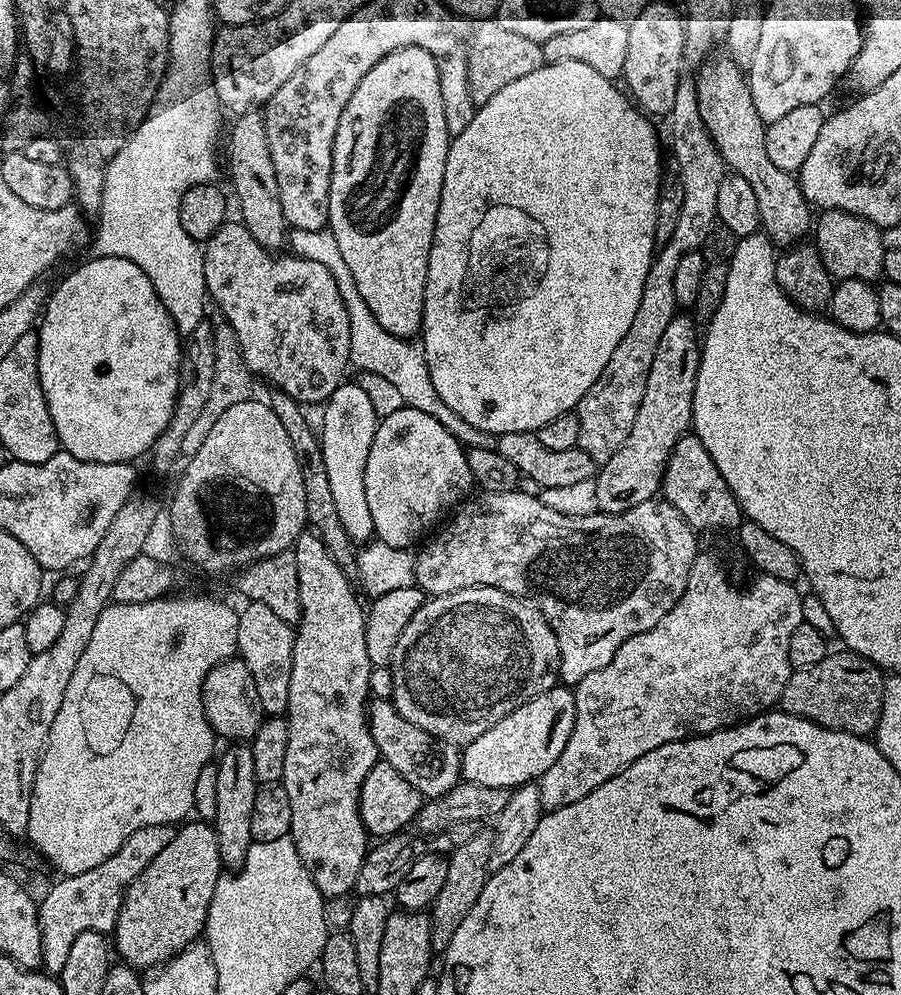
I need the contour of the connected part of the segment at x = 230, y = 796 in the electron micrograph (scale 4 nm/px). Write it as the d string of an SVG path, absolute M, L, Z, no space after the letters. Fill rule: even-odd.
M232 742L221 754L216 769L218 770L218 810L214 827L218 838L220 863L225 869L235 870L243 864L250 846L254 843L250 834L250 814L254 814L254 798L258 781L254 774L254 754L244 742Z

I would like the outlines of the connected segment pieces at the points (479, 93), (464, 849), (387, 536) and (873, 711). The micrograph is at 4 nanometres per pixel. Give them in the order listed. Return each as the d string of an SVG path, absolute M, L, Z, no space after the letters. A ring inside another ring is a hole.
M480 18L475 21L468 38L468 85L473 104L479 106L490 102L502 86L518 82L525 74L536 74L543 66L541 41L522 38L522 34L513 34L506 30L495 18Z
M484 826L468 842L451 849L446 866L446 883L442 885L442 890L438 890L438 898L430 909L433 953L443 953L454 930L458 930L458 926L462 926L462 918L466 918L466 914L470 914L474 902L478 902L478 894L482 894L482 886L486 886L490 875L491 845L492 828Z
M405 406L377 423L370 458L366 458L366 502L370 506L370 518L374 518L375 539L379 543L411 549L412 543L431 524L441 523L440 515L447 508L455 509L473 488L465 445L458 443L442 422L430 414L422 414L422 410Z
M839 651L824 656L822 662L814 666L795 669L782 690L779 707L791 716L809 720L823 728L832 728L835 732L871 737L882 714L885 673L857 652Z

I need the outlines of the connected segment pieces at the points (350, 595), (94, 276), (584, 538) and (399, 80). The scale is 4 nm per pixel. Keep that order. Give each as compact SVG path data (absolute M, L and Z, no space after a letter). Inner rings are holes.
M301 532L294 551L298 562L300 623L294 628L296 641L290 670L290 702L286 713L288 741L282 783L286 794L290 794L290 835L298 850L298 858L302 858L321 896L331 898L344 896L355 889L364 857L370 849L370 837L360 817L360 791L362 782L366 782L366 774L370 774L380 759L380 751L378 746L374 746L368 725L368 687L374 666L366 654L366 608L356 597L353 581L342 574L338 562L330 558L326 546L322 546L315 532Z
M96 256L85 264L80 264L60 285L51 289L50 295L42 309L42 315L38 320L38 335L40 345L38 346L38 374L42 382L44 397L50 410L50 418L56 427L56 433L60 439L60 447L65 452L69 452L74 458L85 460L86 462L129 462L139 461L139 456L144 451L151 449L162 430L172 417L176 395L179 392L179 366L182 357L182 334L176 329L176 323L170 318L166 306L158 298L154 286L150 286L150 278L134 266L126 258L117 256Z
M519 490L515 492L481 491L476 495L465 499L455 509L454 515L456 517L448 525L445 523L439 529L441 532L421 552L415 553L415 587L421 588L429 597L445 596L463 588L497 588L506 594L519 596L535 604L540 609L541 614L548 619L548 625L552 627L558 638L558 650L560 651L558 676L565 685L580 684L582 678L586 678L586 674L594 674L594 670L602 670L602 666L606 666L606 662L610 662L610 658L614 658L614 654L618 650L618 646L622 646L622 642L626 642L631 636L642 634L655 626L676 605L678 598L682 598L682 594L686 590L690 566L698 554L698 548L696 548L698 536L682 518L682 514L678 514L678 510L674 510L674 506L670 506L668 501L663 498L647 500L625 512L601 512L597 510L590 513L589 516L567 516L566 514L558 514L558 510L550 510L550 506L541 502L539 495L531 496Z
M403 48L394 50L382 58L358 82L358 90L350 94L350 102L346 102L346 110L342 110L342 118L338 122L338 130L334 134L332 146L332 173L330 174L330 196L328 198L328 228L338 242L338 250L342 250L342 259L346 266L350 266L350 274L354 274L354 282L358 286L358 294L362 294L362 302L370 306L370 314L382 326L382 330L390 330L390 334L412 338L424 326L424 287L426 286L426 270L428 269L428 255L437 228L438 206L442 198L442 182L446 174L446 158L450 137L446 130L446 114L444 113L444 99L436 59L421 48Z

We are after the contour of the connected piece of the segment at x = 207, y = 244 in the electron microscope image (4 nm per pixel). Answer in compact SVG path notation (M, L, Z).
M226 222L206 241L203 241L204 286L207 295L220 307L223 319L234 330L240 353L253 377L269 380L271 387L294 398L301 406L323 405L334 390L345 383L344 371L350 368L350 314L338 294L338 286L322 266L322 262L307 260L295 254L273 255L258 246L239 222Z

